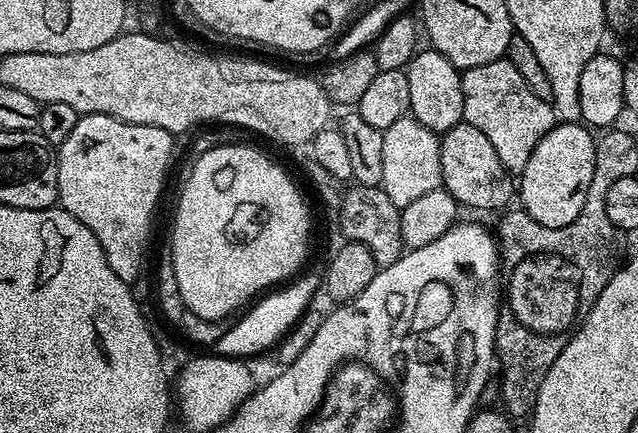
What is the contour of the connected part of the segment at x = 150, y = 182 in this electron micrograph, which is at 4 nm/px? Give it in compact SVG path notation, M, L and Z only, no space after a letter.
M89 114L80 115L69 138L57 148L58 203L93 230L109 266L113 266L113 274L129 286L143 272L151 219L175 148L171 140L172 133L157 126L121 122L109 114Z

